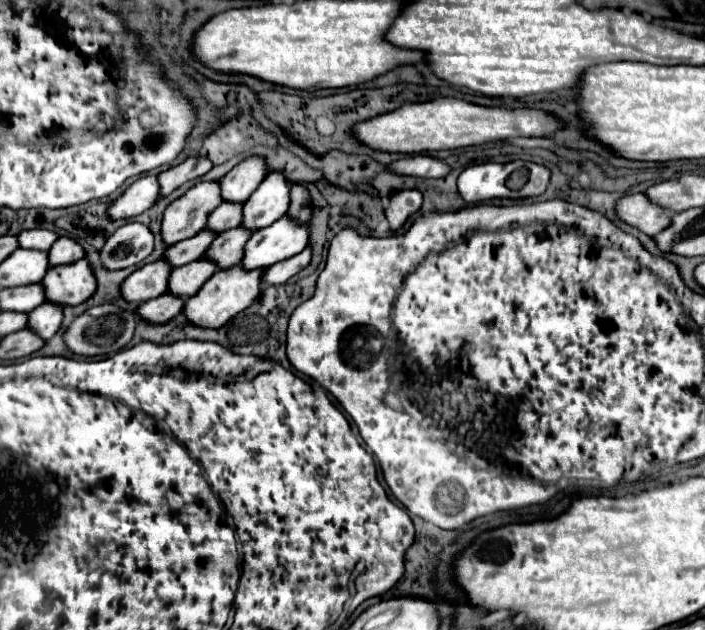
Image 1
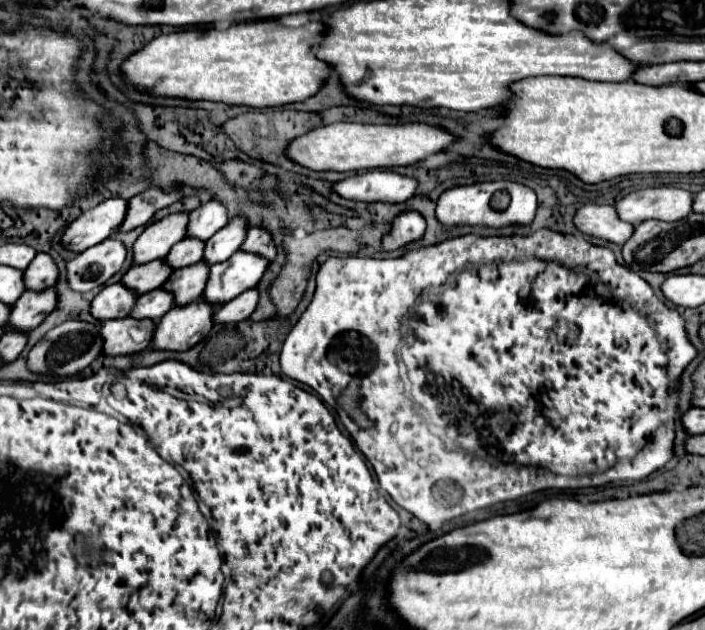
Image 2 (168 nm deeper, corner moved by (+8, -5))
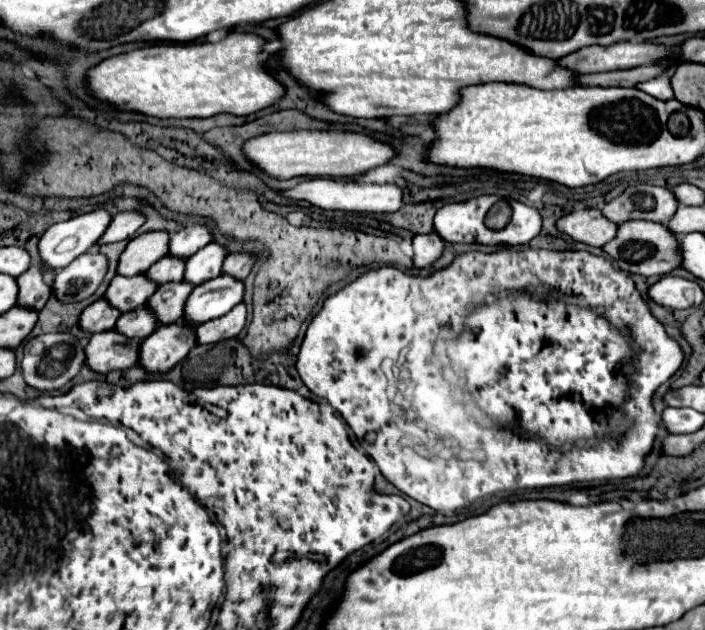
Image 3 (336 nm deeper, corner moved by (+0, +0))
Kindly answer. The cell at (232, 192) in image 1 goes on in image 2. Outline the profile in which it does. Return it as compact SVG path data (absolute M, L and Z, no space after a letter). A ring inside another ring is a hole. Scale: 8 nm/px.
M211 199L207 203L203 203L201 207L197 207L195 211L189 213L189 227L187 227L187 235L189 237L199 237L203 241L211 239L221 227L225 227L229 223L227 217L227 207L217 201Z

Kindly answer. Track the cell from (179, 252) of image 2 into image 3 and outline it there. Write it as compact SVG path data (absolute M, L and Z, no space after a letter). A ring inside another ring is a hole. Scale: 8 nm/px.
M165 256L157 264L153 264L145 272L145 276L149 280L153 280L157 286L161 286L161 284L167 284L167 282L181 282L183 270L185 270L185 260L173 258L173 256Z

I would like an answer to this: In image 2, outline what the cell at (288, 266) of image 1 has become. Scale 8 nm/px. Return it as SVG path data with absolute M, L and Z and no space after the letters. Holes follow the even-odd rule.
M247 289L229 303L225 303L217 313L215 313L215 323L233 323L249 317L259 303L259 289Z

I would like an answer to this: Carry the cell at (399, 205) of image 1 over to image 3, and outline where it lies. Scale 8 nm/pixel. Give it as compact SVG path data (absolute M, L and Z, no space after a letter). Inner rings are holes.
M431 232L431 234L417 234L413 238L413 250L415 250L415 258L413 264L415 268L429 268L433 266L441 256L443 256L443 240Z

